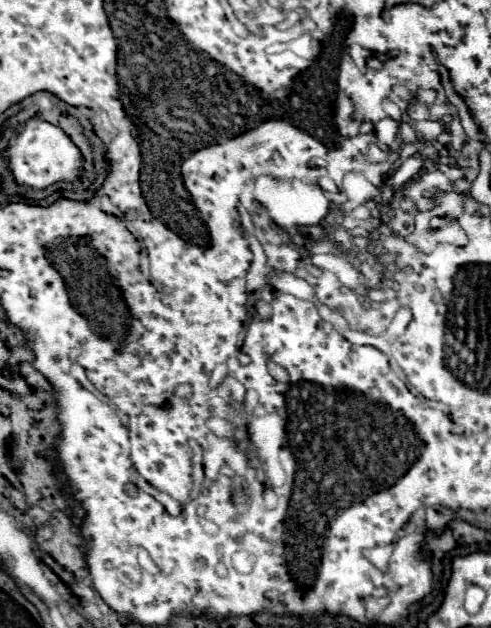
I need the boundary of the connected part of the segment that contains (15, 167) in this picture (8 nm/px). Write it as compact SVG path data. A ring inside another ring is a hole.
M29 118L21 132L9 140L9 148L3 152L9 162L11 176L17 184L45 190L55 182L75 182L83 176L83 156L81 150L71 142L71 138L51 122L41 118Z

